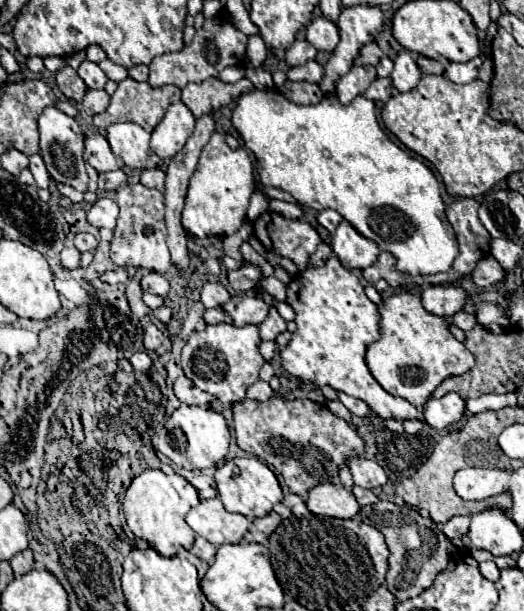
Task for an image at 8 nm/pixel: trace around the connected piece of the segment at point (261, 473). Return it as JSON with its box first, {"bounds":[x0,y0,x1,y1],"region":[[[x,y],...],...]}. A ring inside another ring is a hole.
{"bounds":[216,456,282,520],"region":[[[248,456],[248,458],[234,458],[218,466],[216,470],[216,488],[218,496],[224,502],[224,508],[228,512],[238,512],[246,516],[248,520],[262,518],[266,516],[274,504],[282,502],[282,488],[278,484],[276,474],[258,458]]]}

